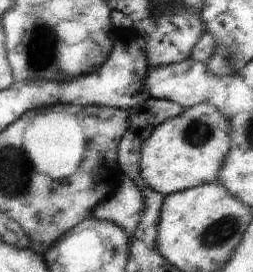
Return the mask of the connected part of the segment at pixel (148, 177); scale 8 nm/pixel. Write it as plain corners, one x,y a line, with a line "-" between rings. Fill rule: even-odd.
205,102
183,108
180,116
148,130
141,146
140,177
144,184
163,196
218,183
230,141
230,122
214,104

